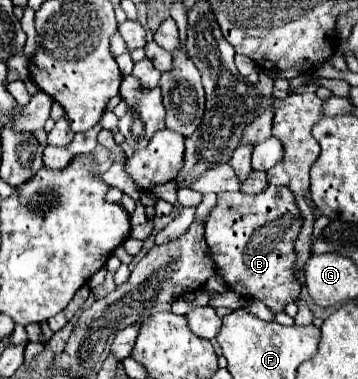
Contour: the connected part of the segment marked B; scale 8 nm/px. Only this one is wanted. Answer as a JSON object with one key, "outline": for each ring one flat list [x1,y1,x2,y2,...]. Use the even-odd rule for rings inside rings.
{"outline":[[268,184,260,194,244,194,244,192,220,192,218,202,206,218,206,242,210,248,210,256,216,264,216,272,224,278,230,290,238,292,244,298,262,300,272,312,282,312,286,302,294,302,300,296,302,286,298,286,294,276,296,266,296,250,294,242,302,228,302,212,294,202,294,196,288,186,272,186]]}

